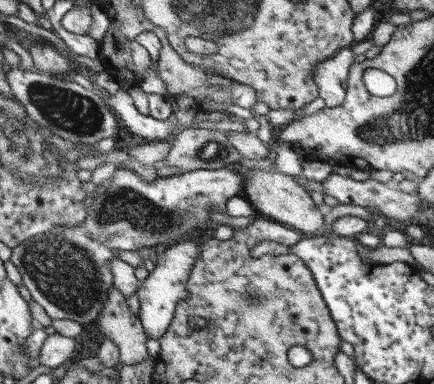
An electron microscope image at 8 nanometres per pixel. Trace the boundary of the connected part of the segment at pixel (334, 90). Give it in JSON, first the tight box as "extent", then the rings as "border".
{"extent":[313,46,354,108],"border":[[[350,46],[338,50],[331,58],[313,67],[313,78],[326,108],[338,107],[344,103],[347,89],[342,87],[342,81],[347,81],[354,57]]]}

